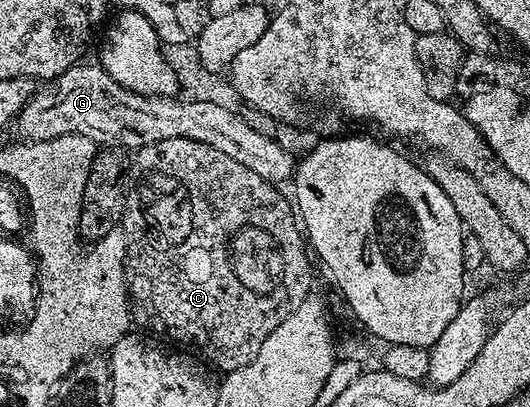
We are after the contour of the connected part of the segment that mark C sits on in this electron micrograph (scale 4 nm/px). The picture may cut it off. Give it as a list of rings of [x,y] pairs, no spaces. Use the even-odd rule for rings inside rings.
[[[167,139],[161,143],[151,143],[148,147],[141,147],[135,152],[135,155],[136,164],[134,164],[133,167],[131,164],[126,171],[126,194],[124,197],[124,218],[122,220],[122,234],[128,239],[126,260],[127,293],[130,296],[135,320],[137,317],[142,326],[149,327],[150,330],[157,331],[158,334],[165,335],[168,339],[173,339],[173,341],[176,342],[173,344],[179,345],[181,348],[187,349],[189,352],[197,351],[197,353],[192,353],[199,356],[201,360],[203,360],[202,358],[209,359],[209,361],[220,370],[220,373],[242,369],[250,361],[254,361],[258,349],[262,349],[262,341],[266,341],[266,337],[270,337],[270,333],[274,333],[274,329],[278,329],[278,325],[282,325],[282,321],[286,321],[286,317],[290,317],[290,313],[294,313],[300,307],[305,306],[306,300],[310,295],[310,292],[308,292],[312,287],[312,263],[308,260],[308,255],[310,257],[310,251],[306,246],[305,236],[302,234],[301,228],[298,226],[298,219],[294,214],[293,204],[289,202],[289,200],[288,203],[284,200],[284,195],[280,192],[281,188],[279,186],[269,183],[268,180],[263,179],[262,177],[258,177],[258,173],[246,169],[246,165],[238,165],[238,161],[234,161],[234,157],[226,157],[226,153],[218,153],[218,149],[214,149],[202,141],[194,141],[193,139]]]

